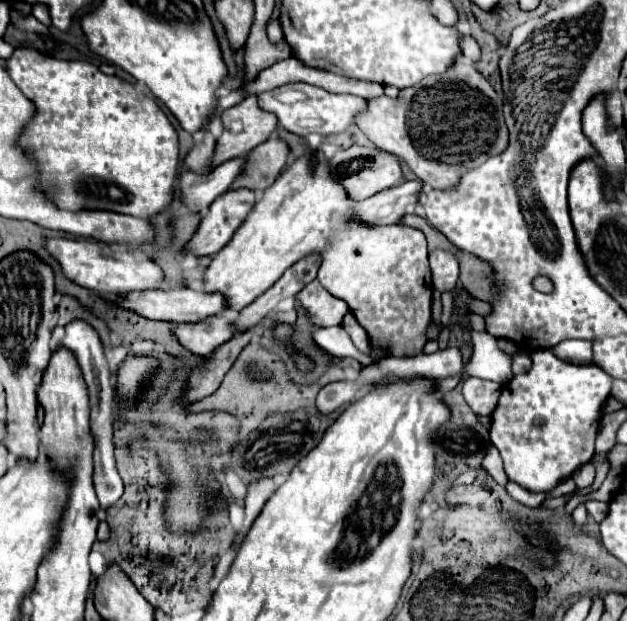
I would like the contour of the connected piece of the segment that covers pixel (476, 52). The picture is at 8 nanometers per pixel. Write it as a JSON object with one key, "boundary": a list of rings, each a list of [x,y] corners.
{"boundary":[[[466,37],[464,41],[462,41],[462,53],[464,53],[464,57],[468,57],[472,63],[478,63],[480,61],[480,47],[478,47],[478,43],[474,41],[474,39],[470,39],[470,37]]]}

